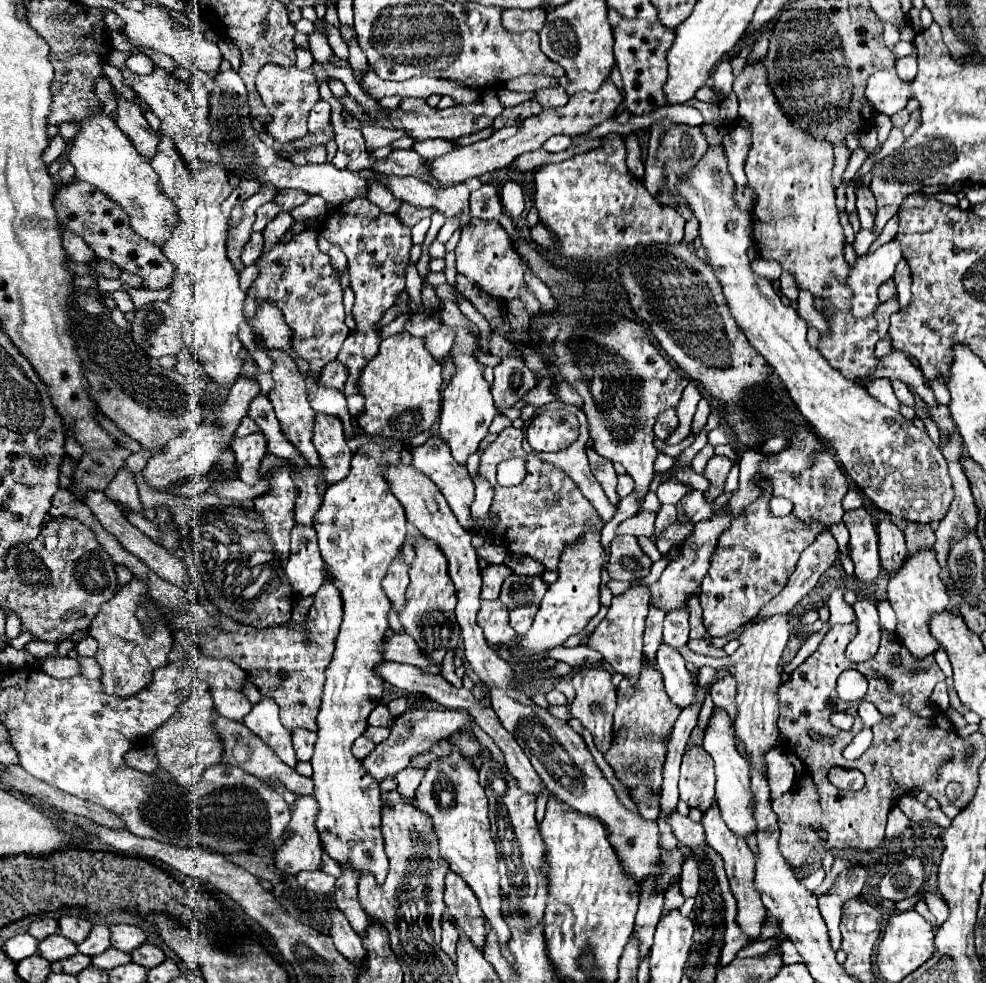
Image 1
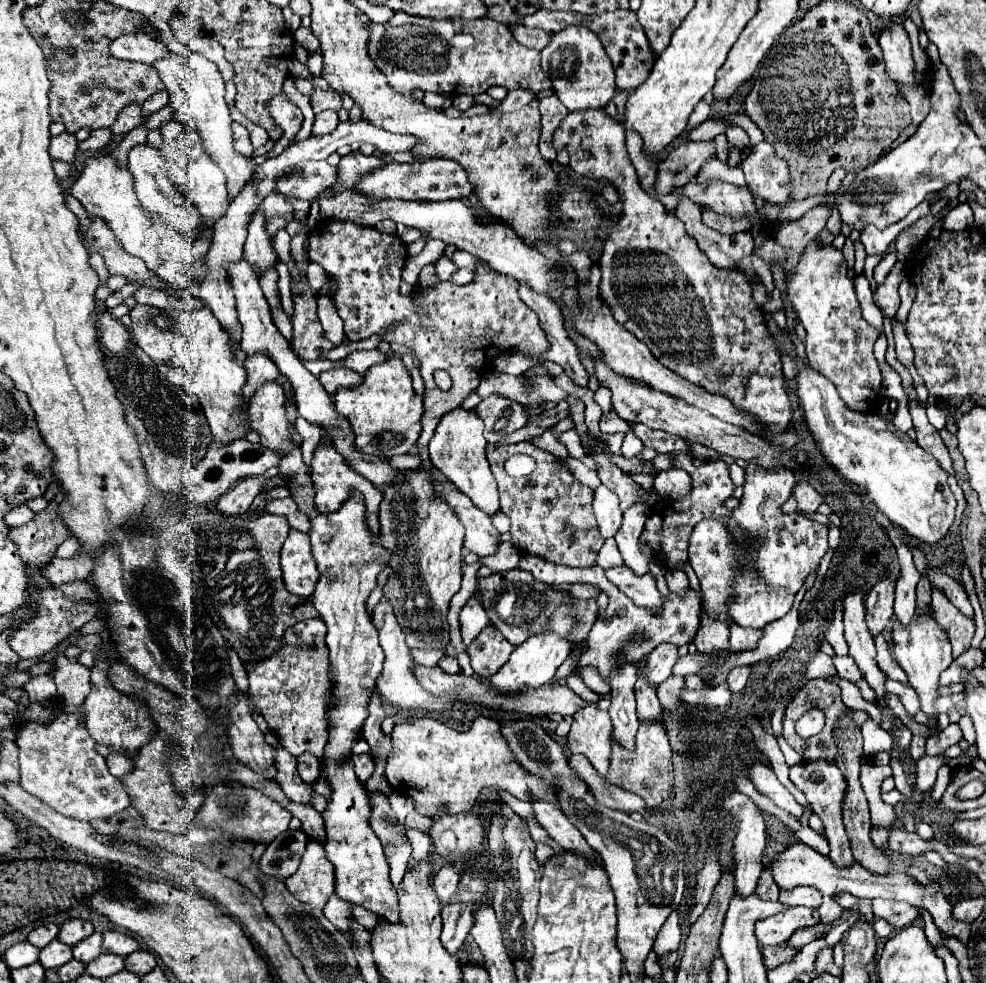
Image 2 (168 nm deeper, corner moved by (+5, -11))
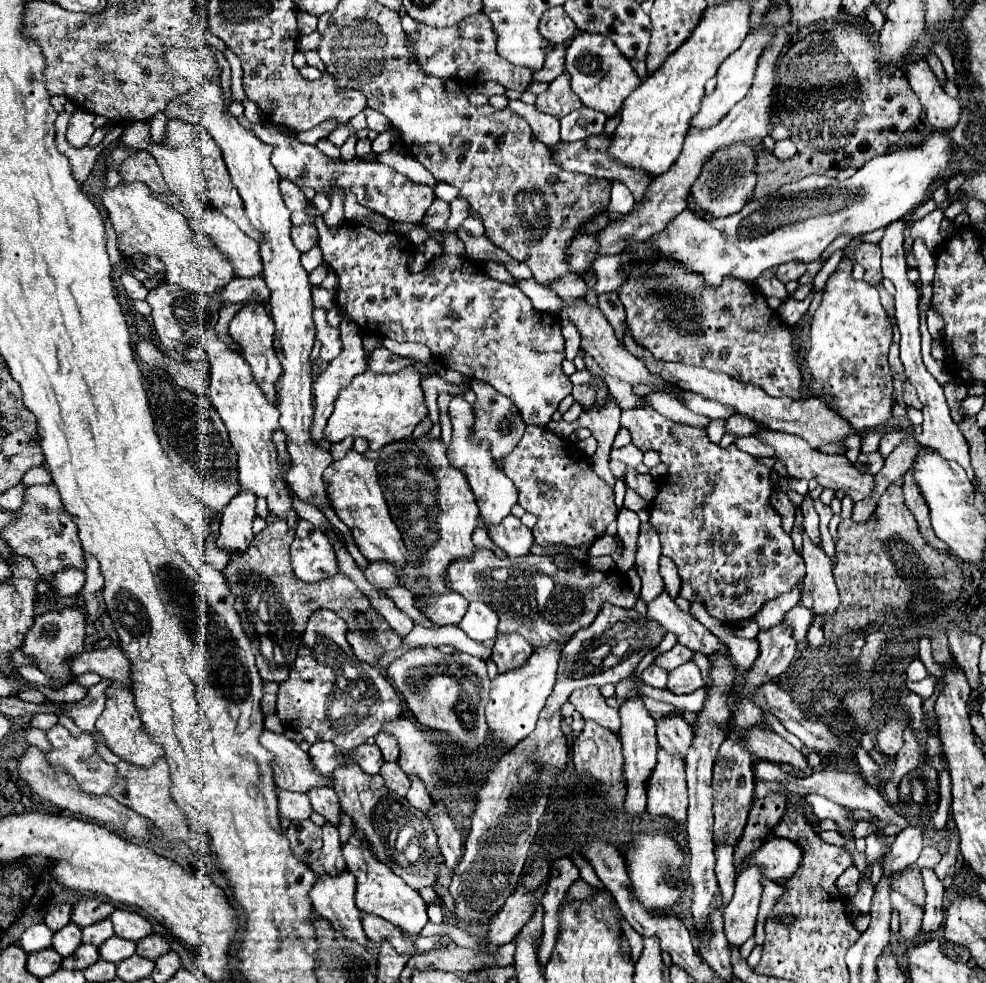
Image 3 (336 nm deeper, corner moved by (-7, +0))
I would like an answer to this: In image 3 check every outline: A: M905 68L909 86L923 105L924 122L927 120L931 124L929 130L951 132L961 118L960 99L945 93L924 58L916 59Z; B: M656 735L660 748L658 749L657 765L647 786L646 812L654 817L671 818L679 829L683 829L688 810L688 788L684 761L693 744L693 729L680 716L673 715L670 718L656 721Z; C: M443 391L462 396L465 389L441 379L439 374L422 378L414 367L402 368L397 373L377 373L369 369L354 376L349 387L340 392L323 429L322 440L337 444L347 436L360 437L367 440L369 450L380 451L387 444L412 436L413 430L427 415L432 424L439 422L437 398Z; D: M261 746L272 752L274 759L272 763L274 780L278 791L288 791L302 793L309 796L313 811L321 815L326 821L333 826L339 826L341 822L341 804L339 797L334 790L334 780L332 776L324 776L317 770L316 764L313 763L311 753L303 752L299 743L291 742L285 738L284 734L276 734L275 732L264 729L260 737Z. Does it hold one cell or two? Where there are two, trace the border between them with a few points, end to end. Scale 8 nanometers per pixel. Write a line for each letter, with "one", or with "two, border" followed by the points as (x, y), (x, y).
A: one
B: two, border (660, 747), (670, 755), (675, 755), (684, 760)
C: two, border (421, 377), (420, 388), (427, 414)
D: two, border (333, 787), (318, 786), (306, 792)

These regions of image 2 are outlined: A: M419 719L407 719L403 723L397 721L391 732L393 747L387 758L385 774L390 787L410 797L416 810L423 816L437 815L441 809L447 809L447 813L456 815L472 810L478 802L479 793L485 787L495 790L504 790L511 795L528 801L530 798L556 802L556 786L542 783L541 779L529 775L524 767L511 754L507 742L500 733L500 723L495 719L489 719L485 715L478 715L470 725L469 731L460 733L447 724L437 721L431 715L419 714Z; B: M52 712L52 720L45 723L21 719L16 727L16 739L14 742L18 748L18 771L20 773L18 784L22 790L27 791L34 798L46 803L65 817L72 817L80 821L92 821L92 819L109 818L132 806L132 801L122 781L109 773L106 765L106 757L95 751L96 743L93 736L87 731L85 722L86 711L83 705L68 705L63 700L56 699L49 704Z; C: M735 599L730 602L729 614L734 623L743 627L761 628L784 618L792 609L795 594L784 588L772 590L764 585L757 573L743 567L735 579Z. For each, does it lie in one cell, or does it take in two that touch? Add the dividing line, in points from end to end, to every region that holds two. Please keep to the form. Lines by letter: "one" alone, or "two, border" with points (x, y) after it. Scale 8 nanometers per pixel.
A: one
B: one
C: one

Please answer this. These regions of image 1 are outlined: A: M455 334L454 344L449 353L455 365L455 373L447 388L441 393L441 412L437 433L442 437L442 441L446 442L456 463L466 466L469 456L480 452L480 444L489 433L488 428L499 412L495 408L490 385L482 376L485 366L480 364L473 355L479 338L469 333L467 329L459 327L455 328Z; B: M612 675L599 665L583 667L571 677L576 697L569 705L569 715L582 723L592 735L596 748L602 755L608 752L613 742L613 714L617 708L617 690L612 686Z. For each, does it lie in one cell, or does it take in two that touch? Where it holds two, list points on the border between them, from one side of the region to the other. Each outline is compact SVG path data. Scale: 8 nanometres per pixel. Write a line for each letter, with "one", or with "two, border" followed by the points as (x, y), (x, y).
A: one
B: one

